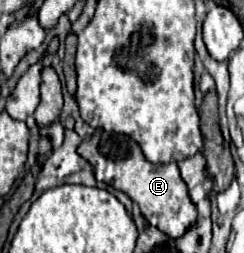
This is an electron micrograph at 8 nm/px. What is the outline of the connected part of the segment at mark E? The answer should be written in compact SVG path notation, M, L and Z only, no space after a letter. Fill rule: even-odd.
M102 131L100 135L92 135L90 139L82 141L78 147L78 155L84 157L92 167L96 179L108 183L122 193L126 193L138 207L144 219L164 231L170 237L182 237L184 231L196 221L196 207L188 197L188 189L180 177L178 165L168 163L168 165L154 165L146 161L142 155L140 147L136 141L132 141L126 135L118 133L106 133Z

